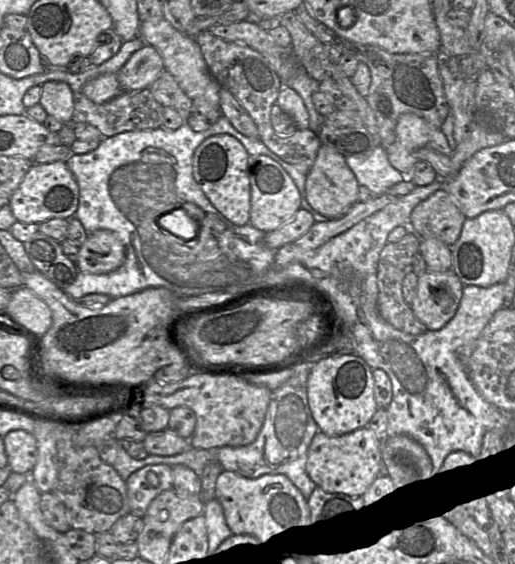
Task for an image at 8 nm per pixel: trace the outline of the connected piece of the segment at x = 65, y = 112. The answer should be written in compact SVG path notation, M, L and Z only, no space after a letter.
M48 81L41 85L39 104L49 116L63 124L70 124L74 112L73 91L62 81Z

